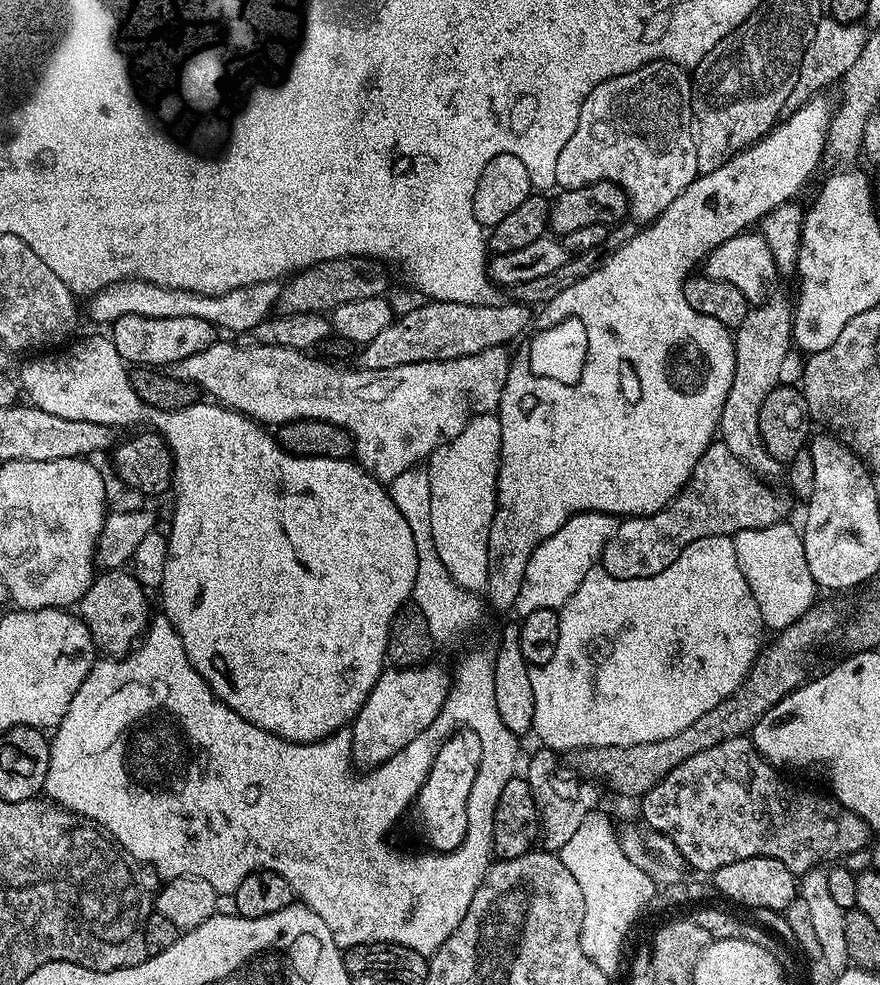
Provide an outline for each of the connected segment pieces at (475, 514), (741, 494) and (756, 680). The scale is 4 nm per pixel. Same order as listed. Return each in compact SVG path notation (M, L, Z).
M489 414L487 416L473 416L472 419L468 421L468 425L462 430L462 434L458 434L453 440L445 440L440 447L432 451L431 456L429 456L426 461L426 467L430 474L430 530L434 538L434 546L438 550L438 558L442 558L442 566L446 566L450 578L454 578L454 582L458 582L458 586L462 586L467 592L477 594L483 593L488 586L488 557L490 555L488 535L490 534L492 515L496 509L496 476L500 472L501 442L502 426L500 425L499 415Z
M713 442L702 454L702 458L694 466L692 477L684 485L682 491L668 507L649 516L629 516L621 519L616 525L614 534L607 540L604 553L600 555L599 563L605 572L614 578L637 580L658 574L666 570L690 546L690 542L698 542L698 538L711 536L730 536L755 528L772 527L781 523L788 512L788 504L782 497L776 496L771 483L765 482L755 472L750 471L725 444Z
M821 602L814 603L792 625L777 631L774 636L776 641L773 644L765 643L761 647L760 653L756 655L756 660L748 672L748 677L744 679L738 690L734 690L734 694L730 694L725 700L718 702L718 706L714 706L714 710L709 710L707 714L702 714L702 718L698 718L698 722L688 724L686 730L674 734L674 738L662 738L658 742L646 742L645 744L626 746L625 748L619 748L618 746L610 746L609 748L577 748L575 751L567 753L566 764L568 760L569 766L573 768L569 769L577 777L589 782L599 782L601 785L609 784L614 791L621 792L624 796L643 797L645 792L649 792L654 785L662 782L662 778L666 778L666 774L670 774L670 770L674 770L674 766L682 766L682 762L686 762L686 758L698 754L702 750L710 750L710 746L718 746L718 742L722 742L726 738L734 738L735 736L751 733L752 727L762 718L762 714L766 714L766 710L770 710L783 696L789 696L794 689L805 683L806 677L809 675L809 673L807 674L808 663L812 660L812 651L836 627L839 629L841 627L841 624L839 624L840 616L830 605L821 604Z

